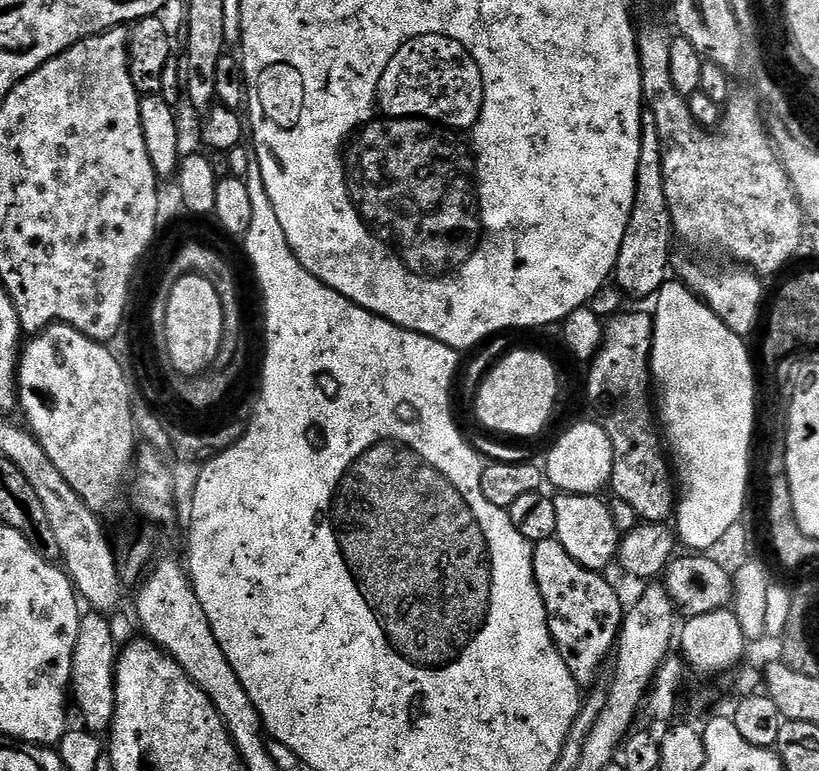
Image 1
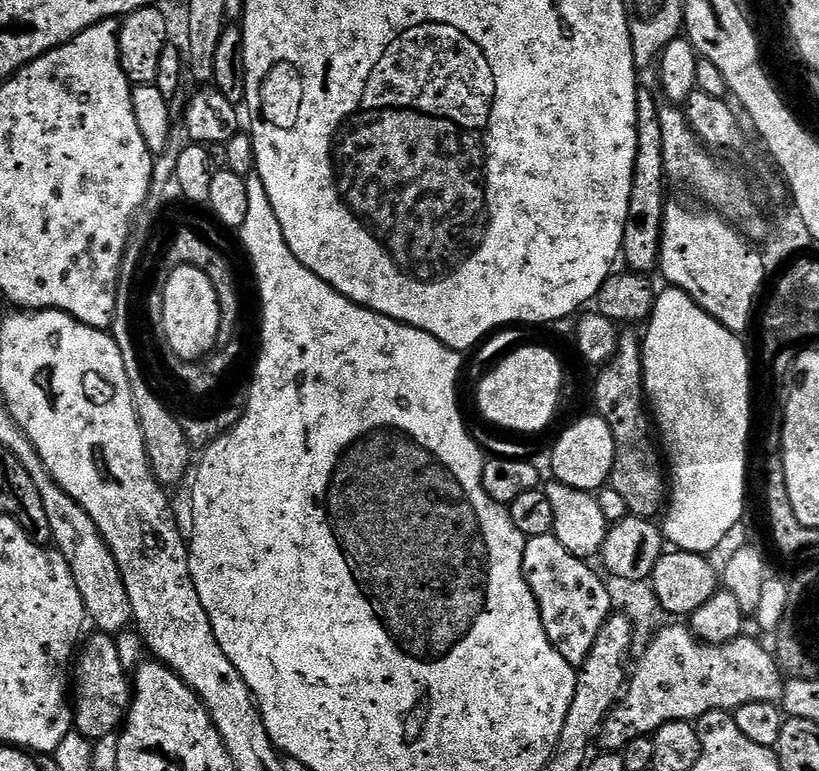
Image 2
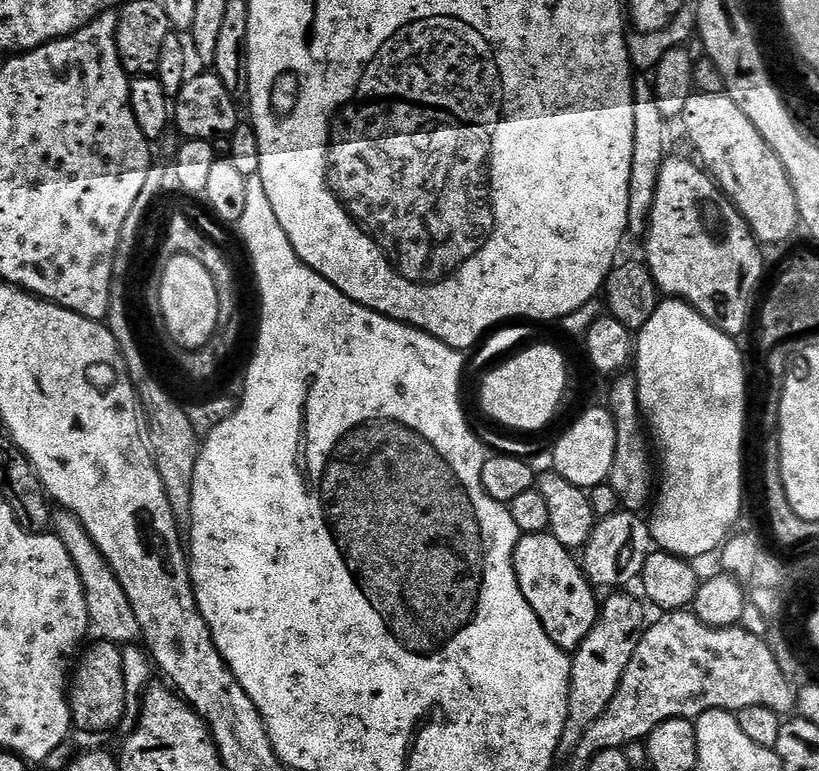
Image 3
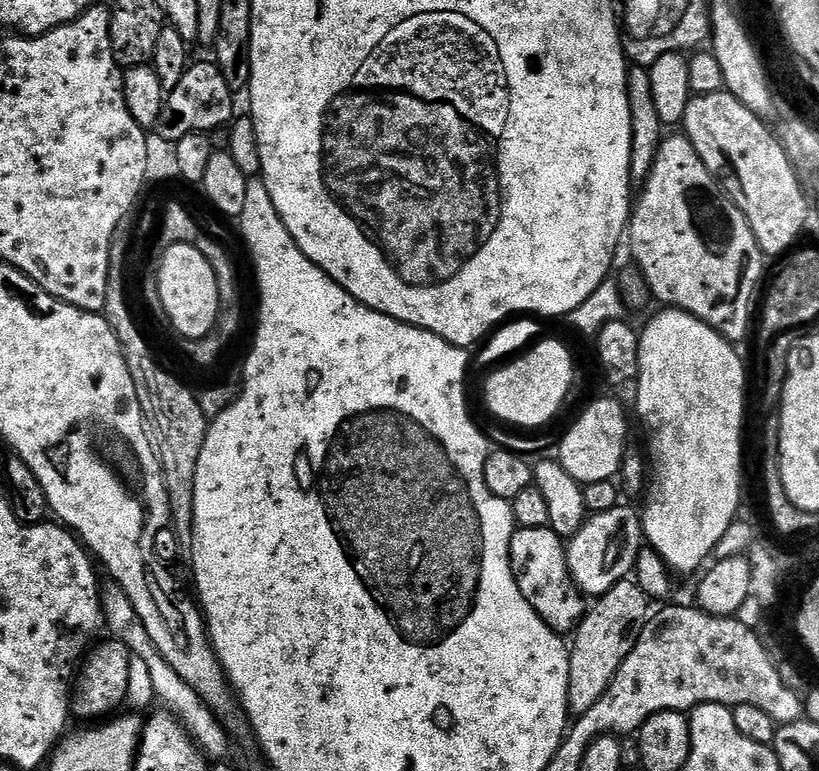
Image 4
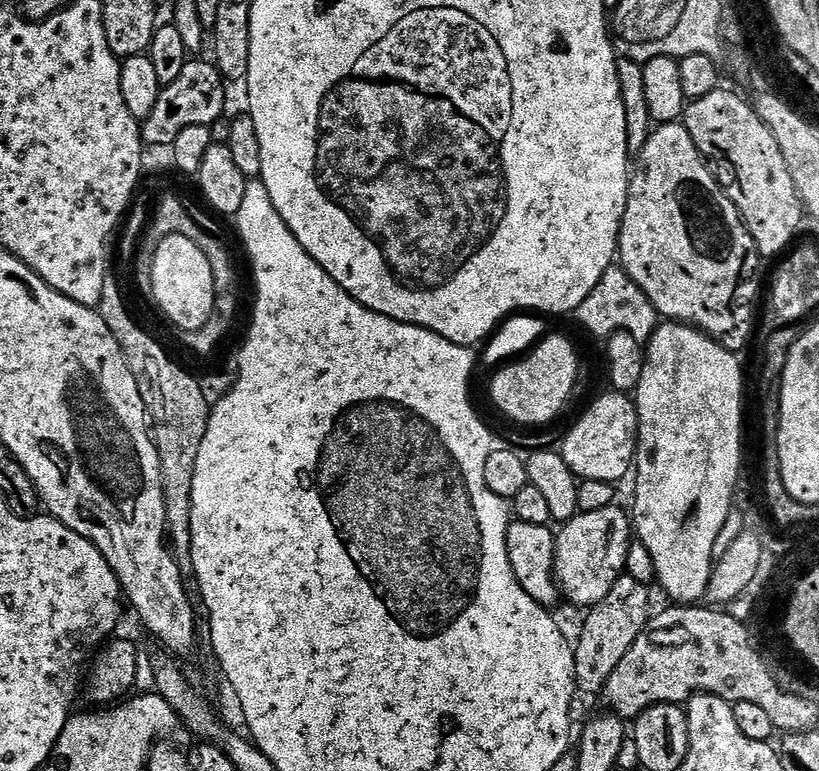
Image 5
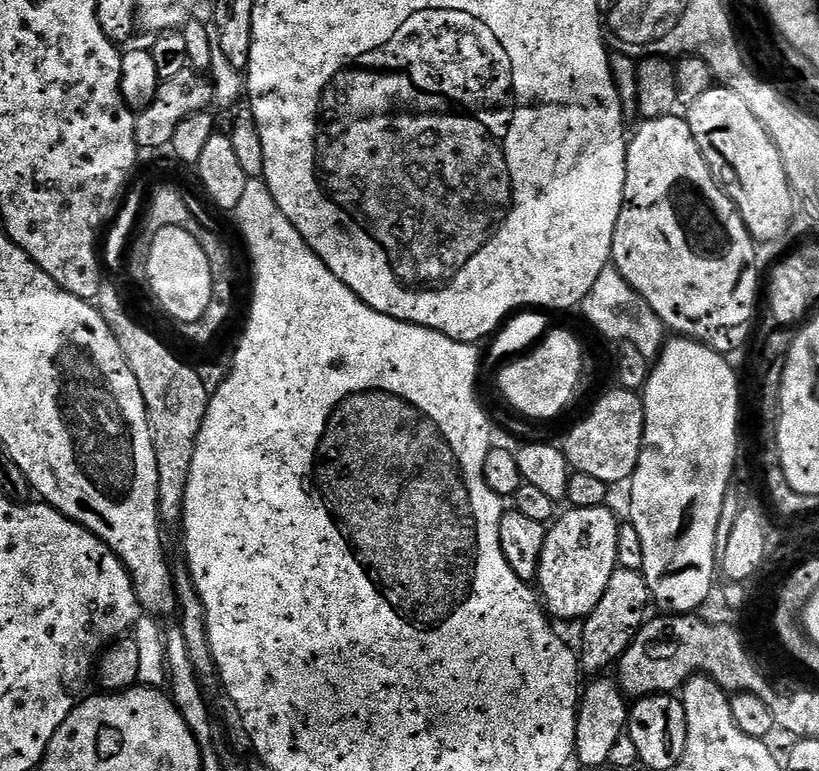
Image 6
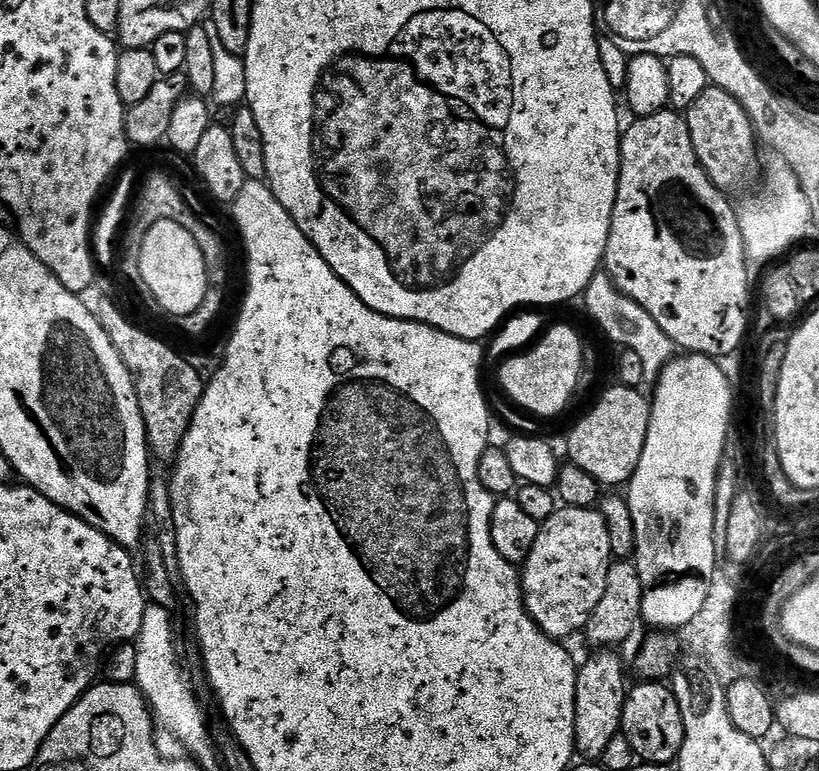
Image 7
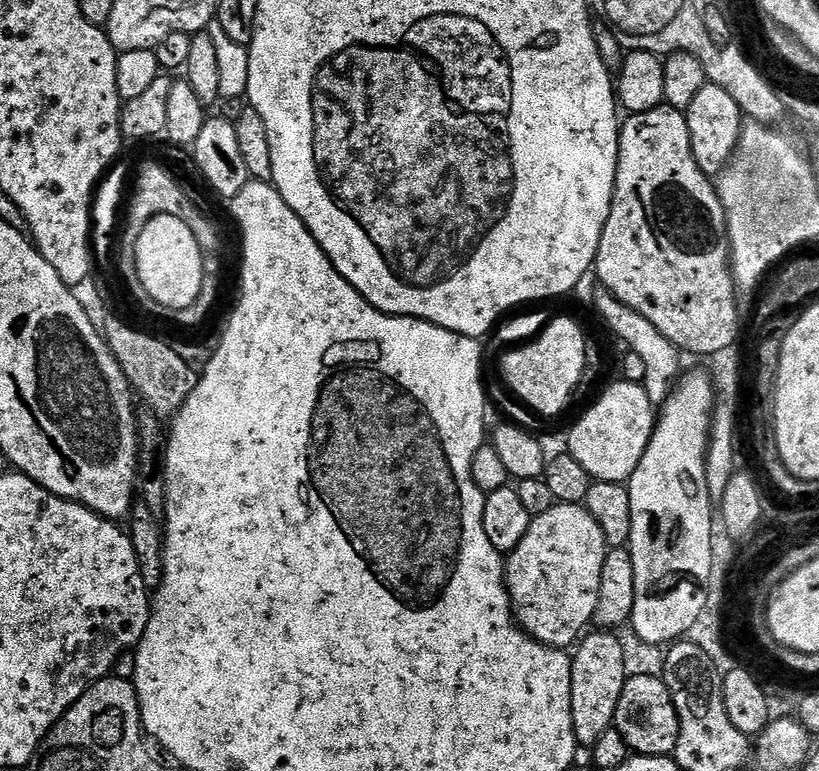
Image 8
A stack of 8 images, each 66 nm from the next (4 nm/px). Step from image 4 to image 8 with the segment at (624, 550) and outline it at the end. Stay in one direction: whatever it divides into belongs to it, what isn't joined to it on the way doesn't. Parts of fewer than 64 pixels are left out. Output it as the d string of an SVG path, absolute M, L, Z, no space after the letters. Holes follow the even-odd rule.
M557 503L546 510L546 514L533 516L530 530L526 530L522 542L518 542L516 549L506 556L504 578L516 623L539 644L548 648L571 649L594 621L594 610L598 606L598 586L602 586L602 562L608 550L602 526L594 522L583 504Z

